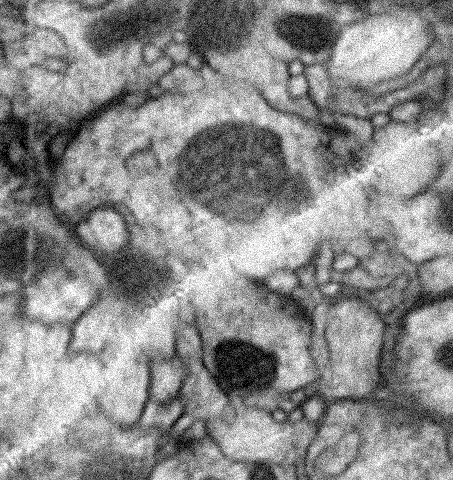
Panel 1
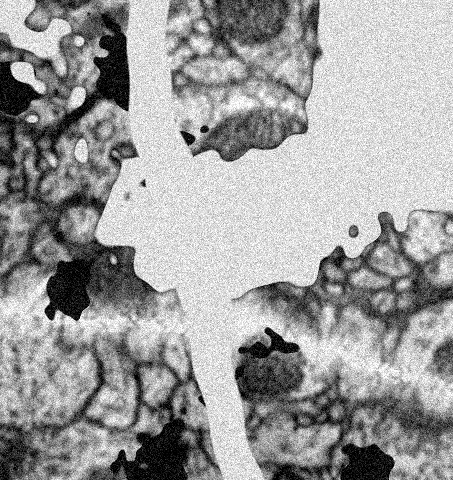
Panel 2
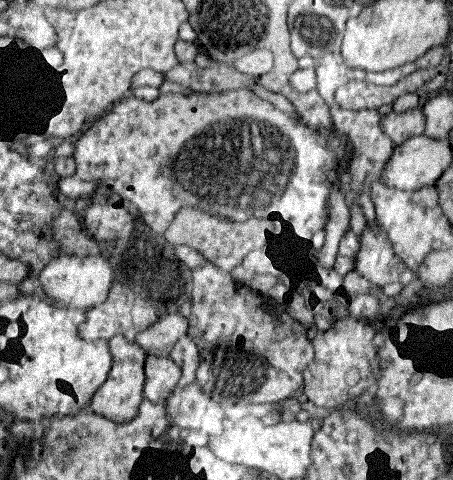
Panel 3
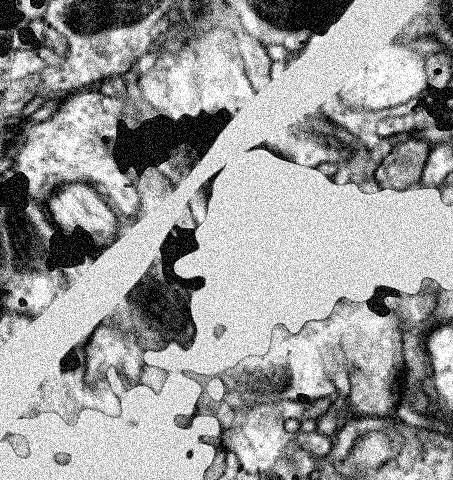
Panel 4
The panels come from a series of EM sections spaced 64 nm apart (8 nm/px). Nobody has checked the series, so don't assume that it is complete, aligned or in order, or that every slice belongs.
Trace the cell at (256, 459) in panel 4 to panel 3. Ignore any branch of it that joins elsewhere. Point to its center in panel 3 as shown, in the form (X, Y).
(284, 450)

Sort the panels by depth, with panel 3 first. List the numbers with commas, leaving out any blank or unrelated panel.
3, 2, 1, 4

